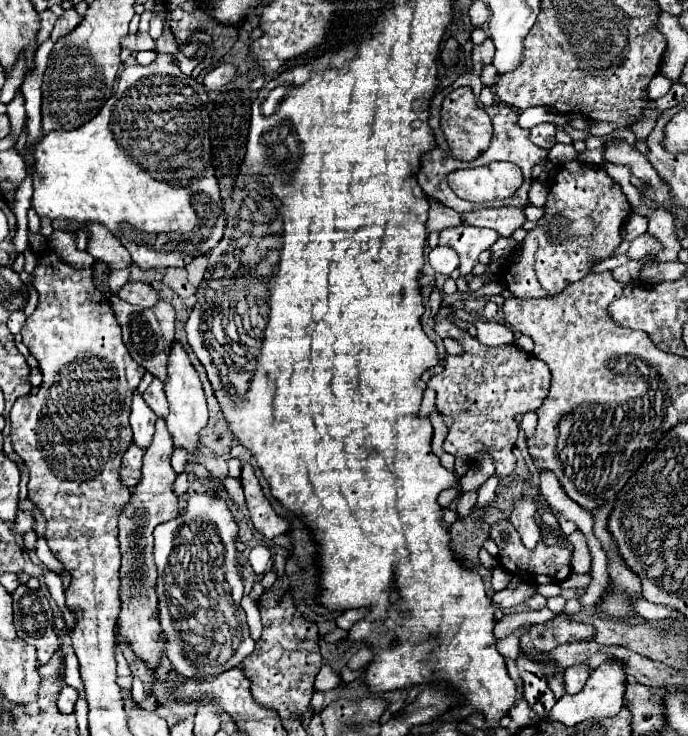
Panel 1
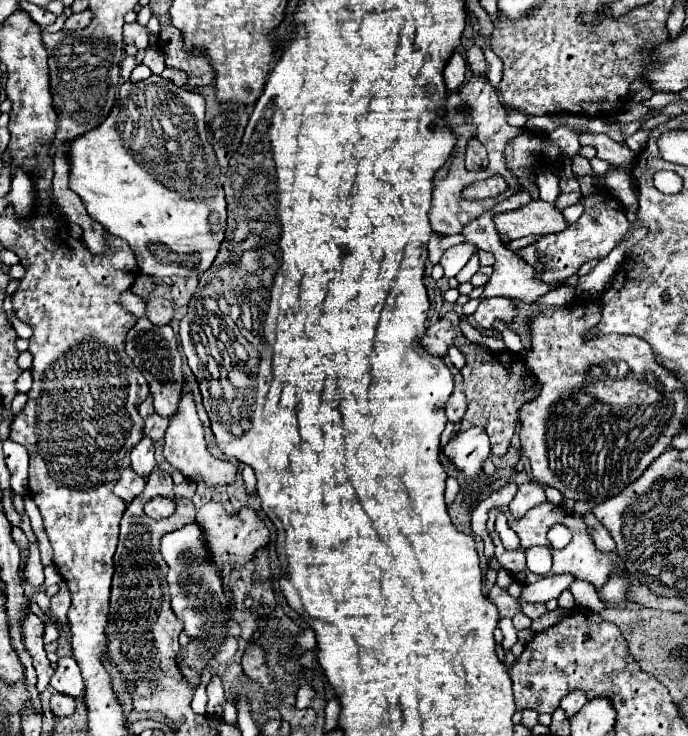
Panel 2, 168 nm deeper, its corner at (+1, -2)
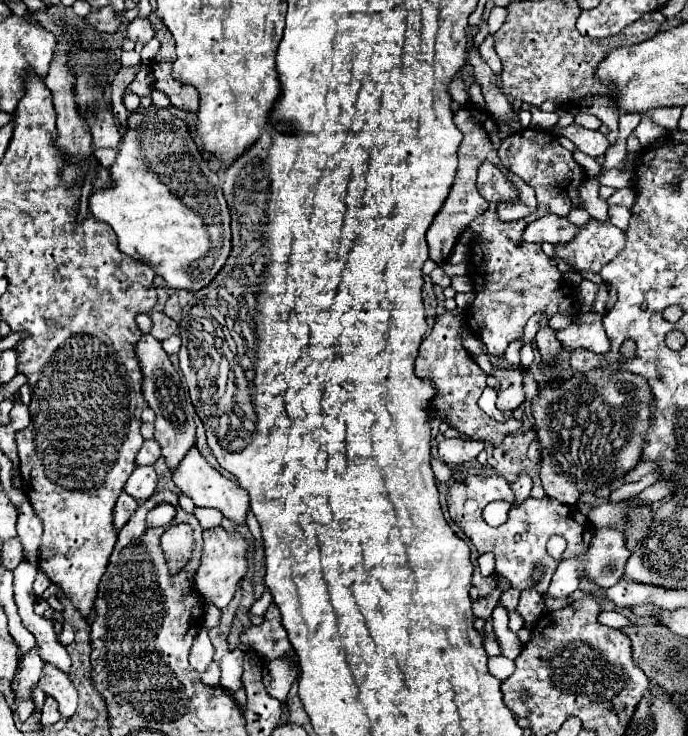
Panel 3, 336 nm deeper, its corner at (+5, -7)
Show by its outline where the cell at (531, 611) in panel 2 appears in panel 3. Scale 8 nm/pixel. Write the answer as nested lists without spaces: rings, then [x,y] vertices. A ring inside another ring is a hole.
[[[509,587],[503,595],[501,595],[501,603],[507,607],[507,611],[515,611],[517,609],[517,601],[519,601],[519,591]]]

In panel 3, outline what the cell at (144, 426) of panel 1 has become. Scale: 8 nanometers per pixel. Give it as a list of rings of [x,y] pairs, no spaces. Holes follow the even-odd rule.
[[[137,465],[125,485],[125,491],[133,495],[137,501],[149,499],[155,493],[157,487],[157,473],[153,467],[141,467]]]

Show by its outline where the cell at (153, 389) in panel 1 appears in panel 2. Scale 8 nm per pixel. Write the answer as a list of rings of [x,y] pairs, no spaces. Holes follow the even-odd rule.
[[[153,414],[145,420],[145,436],[149,436],[153,442],[159,442],[165,436],[167,426],[169,426],[169,420],[161,418],[159,414]]]

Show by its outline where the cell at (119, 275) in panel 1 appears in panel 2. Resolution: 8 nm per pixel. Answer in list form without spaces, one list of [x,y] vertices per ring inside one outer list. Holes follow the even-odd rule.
[[[127,290],[127,294],[123,294],[123,306],[125,306],[131,314],[135,314],[137,318],[145,316],[145,300],[139,298],[139,296],[135,296],[131,290]]]

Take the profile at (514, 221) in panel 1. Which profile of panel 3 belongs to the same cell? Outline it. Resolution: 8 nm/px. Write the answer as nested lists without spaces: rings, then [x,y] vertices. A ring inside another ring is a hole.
[[[545,215],[537,221],[531,221],[525,231],[523,231],[523,239],[529,243],[567,243],[575,237],[577,233],[577,225],[573,225],[571,221],[567,221],[565,217],[559,215]]]

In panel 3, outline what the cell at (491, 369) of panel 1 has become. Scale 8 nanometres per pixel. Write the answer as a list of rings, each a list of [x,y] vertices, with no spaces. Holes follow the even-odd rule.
[[[461,309],[443,311],[437,315],[433,331],[423,339],[419,347],[419,357],[415,361],[415,371],[421,379],[431,379],[437,385],[437,399],[433,401],[433,415],[441,415],[449,421],[451,427],[461,431],[471,439],[481,439],[491,447],[499,447],[507,435],[519,433],[521,421],[515,417],[505,419],[503,423],[485,415],[477,401],[485,389],[485,371],[475,363],[475,359],[463,349],[459,329],[465,325],[465,313]]]

